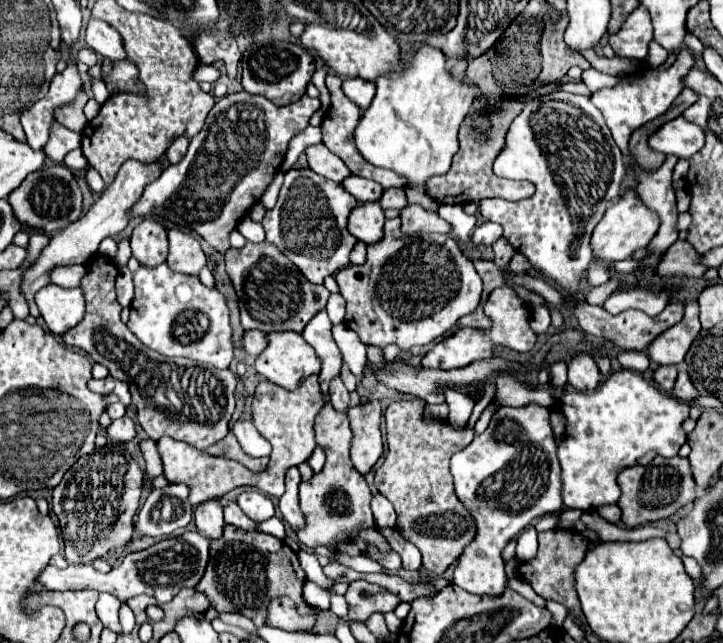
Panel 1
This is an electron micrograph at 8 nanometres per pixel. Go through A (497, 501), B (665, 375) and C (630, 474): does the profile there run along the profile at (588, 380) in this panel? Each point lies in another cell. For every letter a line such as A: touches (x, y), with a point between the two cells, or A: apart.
A: apart
B: apart
C: apart

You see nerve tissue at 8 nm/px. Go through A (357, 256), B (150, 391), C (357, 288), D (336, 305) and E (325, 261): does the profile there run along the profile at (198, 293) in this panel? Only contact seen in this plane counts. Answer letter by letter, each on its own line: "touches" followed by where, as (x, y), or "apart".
A: apart
B: touches (168, 356)
C: apart
D: apart
E: apart

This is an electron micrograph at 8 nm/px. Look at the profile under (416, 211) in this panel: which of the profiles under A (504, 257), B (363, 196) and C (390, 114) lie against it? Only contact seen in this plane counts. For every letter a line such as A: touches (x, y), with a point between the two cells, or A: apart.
A: apart
B: apart
C: touches (423, 207)

